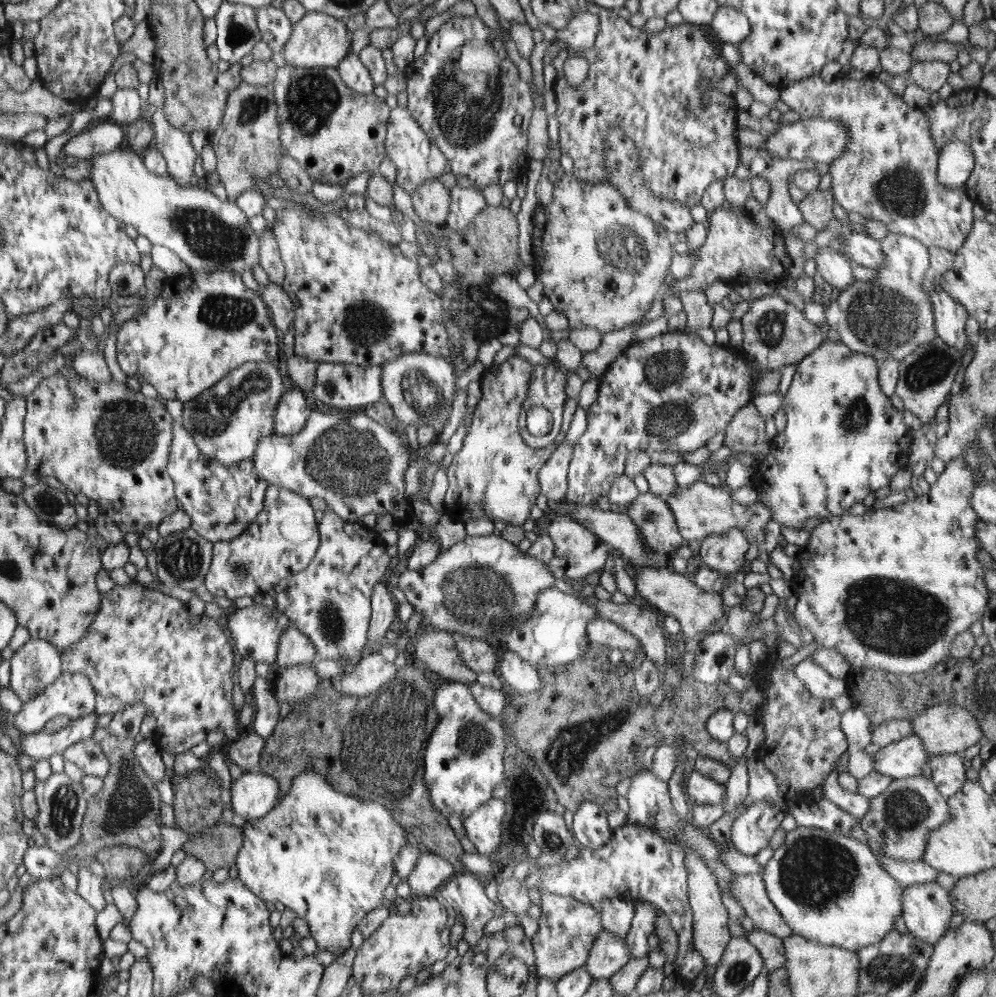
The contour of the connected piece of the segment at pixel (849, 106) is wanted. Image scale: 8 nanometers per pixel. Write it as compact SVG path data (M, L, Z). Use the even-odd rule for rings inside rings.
M815 74L812 77L803 78L801 81L793 82L790 86L782 89L779 99L784 102L784 104L788 105L791 110L798 112L801 120L810 119L813 116L822 117L828 120L836 119L848 129L849 134L847 135L849 138L847 138L848 142L845 146L843 155L830 164L832 165L830 176L832 178L833 196L835 201L840 204L844 210L851 214L860 214L865 220L880 221L886 225L889 233L899 233L914 238L915 240L922 242L922 244L929 249L932 247L940 247L954 254L962 248L966 238L968 238L968 234L970 234L970 230L972 230L972 224L974 224L973 208L975 203L973 199L970 199L970 196L966 195L964 188L952 187L949 189L938 183L936 171L938 155L940 152L934 146L934 139L930 132L929 120L926 118L923 109L908 106L903 97L894 94L879 78L874 81L836 78L832 82L824 82L820 74Z

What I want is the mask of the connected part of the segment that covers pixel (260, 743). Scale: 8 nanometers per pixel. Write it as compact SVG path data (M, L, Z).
M248 730L243 739L231 742L226 759L232 759L232 762L238 764L244 773L253 772L258 767L259 758L265 746L264 738L260 738L254 731Z

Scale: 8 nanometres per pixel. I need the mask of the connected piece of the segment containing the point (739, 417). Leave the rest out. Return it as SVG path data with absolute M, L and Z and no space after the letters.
M750 402L738 409L728 423L723 446L728 447L732 455L751 452L764 464L772 447L772 444L766 440L764 429L765 420L756 405Z

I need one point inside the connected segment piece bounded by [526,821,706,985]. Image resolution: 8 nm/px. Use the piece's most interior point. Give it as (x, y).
(636, 864)

